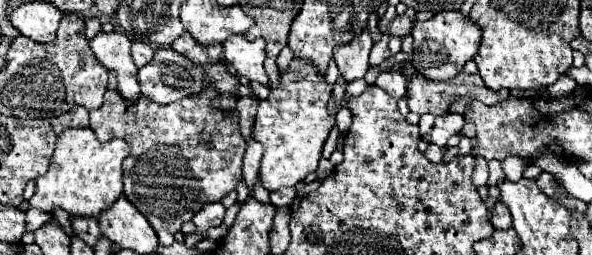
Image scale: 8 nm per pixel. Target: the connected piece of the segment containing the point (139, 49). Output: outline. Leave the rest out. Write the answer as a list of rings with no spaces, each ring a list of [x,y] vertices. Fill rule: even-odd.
[[[135,41],[135,43],[131,45],[131,57],[133,57],[133,63],[135,63],[137,67],[143,67],[143,65],[147,65],[147,63],[151,61],[151,57],[153,57],[153,47],[151,47],[149,43]]]

